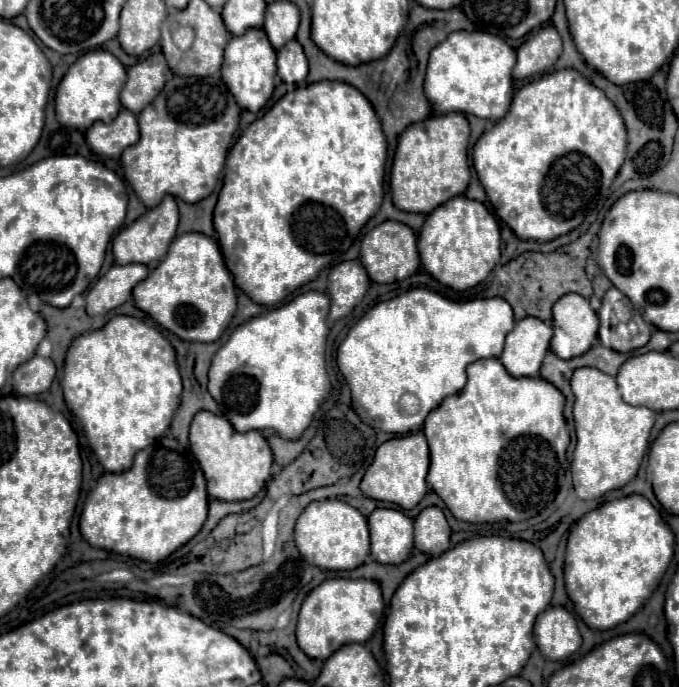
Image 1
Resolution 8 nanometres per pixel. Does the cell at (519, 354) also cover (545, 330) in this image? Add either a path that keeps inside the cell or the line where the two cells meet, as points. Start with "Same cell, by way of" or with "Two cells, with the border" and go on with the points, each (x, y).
Same cell, by way of (532, 332)

